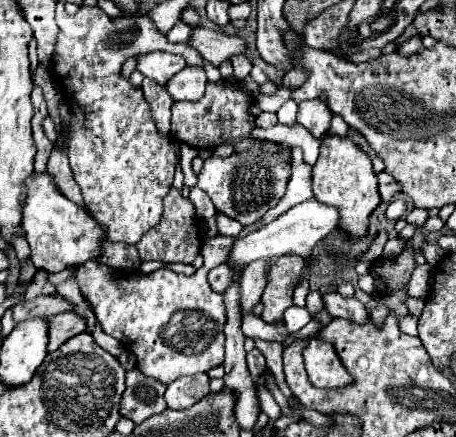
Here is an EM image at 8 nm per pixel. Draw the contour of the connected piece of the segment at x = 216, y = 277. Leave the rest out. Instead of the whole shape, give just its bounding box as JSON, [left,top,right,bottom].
[208,265,232,293]

